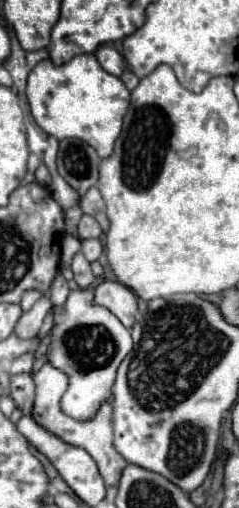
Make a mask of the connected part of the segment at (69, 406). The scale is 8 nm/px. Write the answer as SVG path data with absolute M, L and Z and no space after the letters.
M73 290L63 308L55 306L55 326L53 326L53 338L49 344L49 358L47 358L55 368L69 374L69 388L61 398L61 410L75 420L93 418L97 408L105 400L111 400L111 386L115 380L115 372L131 348L133 348L133 342L131 342L129 330L123 328L121 322L107 308L93 304L93 292Z

